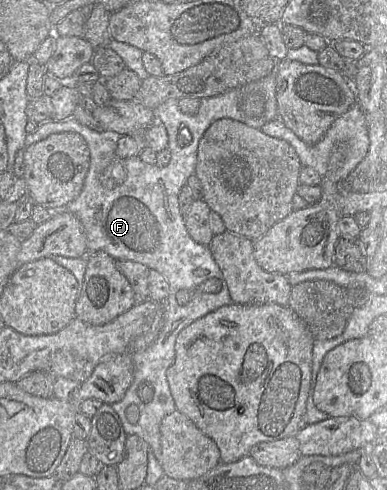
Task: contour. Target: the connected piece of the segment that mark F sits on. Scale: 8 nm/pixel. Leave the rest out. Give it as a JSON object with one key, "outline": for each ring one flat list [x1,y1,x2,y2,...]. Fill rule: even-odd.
{"outline":[[235,88,217,96,201,98,199,109,193,115,180,110,179,99,169,99,157,106,153,110,155,121,162,123,167,130,168,150,171,155,170,162,165,167,147,164,138,156,126,159,118,157,117,137,121,135,93,130,79,123,74,117,42,122,35,132,25,137,26,147,60,132,76,132,84,138,90,151,89,169,80,194,60,211,72,213,82,223,88,254,105,252,115,260,140,262,149,269,157,270,169,284,168,296,164,301,164,326,150,346,143,351,132,353,134,361,132,384,122,400,111,405,118,414,125,433,128,436,138,435,143,438,160,464,162,459,160,425,165,416,177,410,166,377,167,369,175,361,177,336,195,320,219,307,233,303,222,272,209,247,191,238,179,209,180,190,187,179,195,173,198,144,202,135,218,119,228,118,242,122,268,136,286,141,294,148,302,166,310,167,321,177,339,183,363,160,369,149,367,120,358,103,353,104,346,113,339,116,318,143,308,145,278,118,265,123,263,113,259,117,245,116,240,110,241,95,241,90],[183,128,191,134,191,142,187,146,179,146,177,142,178,134],[334,147,344,148,344,162,340,167,345,168,340,172,328,171,328,162],[210,278,221,281,218,292,208,293,202,290,202,285],[143,383,149,384,154,389,154,398,151,402,143,402,138,395,139,385],[131,405,136,405,139,410,136,423,130,423,126,417,126,410]]}

